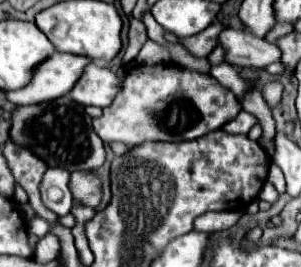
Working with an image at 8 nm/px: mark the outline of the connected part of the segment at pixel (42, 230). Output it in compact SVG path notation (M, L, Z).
M37 216L31 218L27 226L29 226L29 232L33 232L35 236L41 236L41 238L49 232L49 224L45 224L45 220L41 220L41 218L37 218Z

